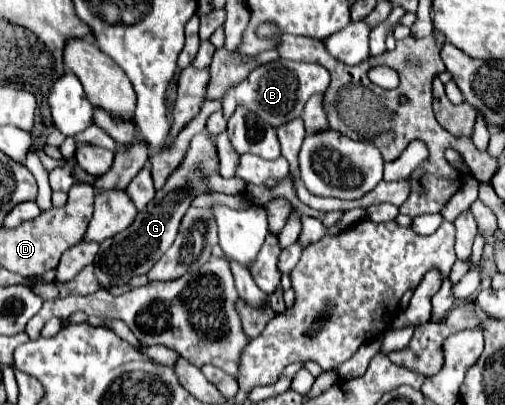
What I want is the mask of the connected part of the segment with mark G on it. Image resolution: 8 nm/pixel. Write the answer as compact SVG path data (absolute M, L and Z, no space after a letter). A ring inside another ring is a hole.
M208 132L196 134L190 142L190 148L188 148L182 164L170 174L164 188L160 188L156 192L154 200L142 212L136 214L134 222L124 232L112 236L112 240L106 238L106 242L100 244L98 258L94 260L98 280L104 286L114 286L114 284L122 286L130 278L146 274L154 266L154 262L158 262L158 258L174 244L182 216L190 208L192 198L196 198L200 194L208 194L208 192L240 194L246 190L246 186L242 182L226 182L220 176L218 166L220 166L220 158L218 158L218 148L216 148L214 136L210 136Z

